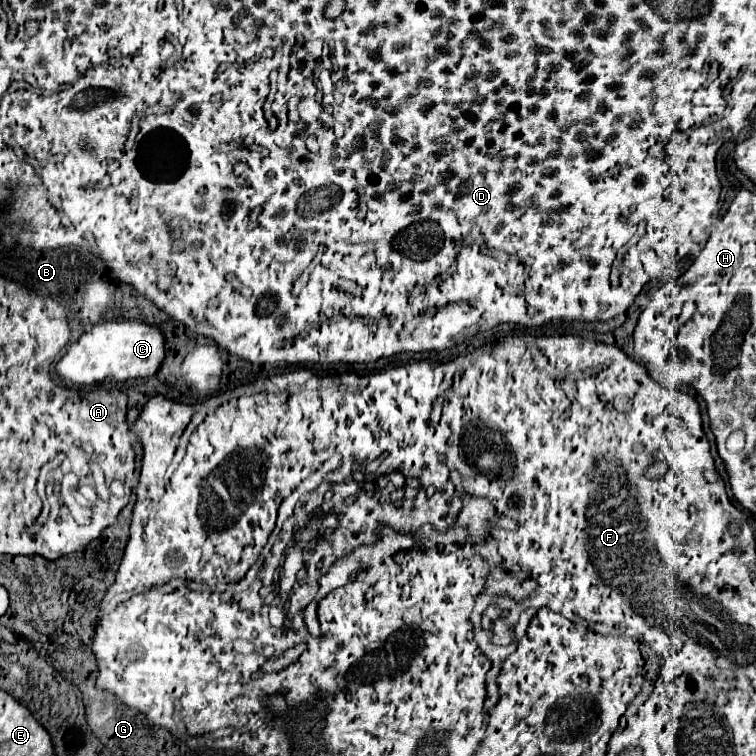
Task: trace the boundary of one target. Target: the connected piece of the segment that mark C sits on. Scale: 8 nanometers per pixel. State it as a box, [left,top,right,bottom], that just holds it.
[57,321,165,385]

